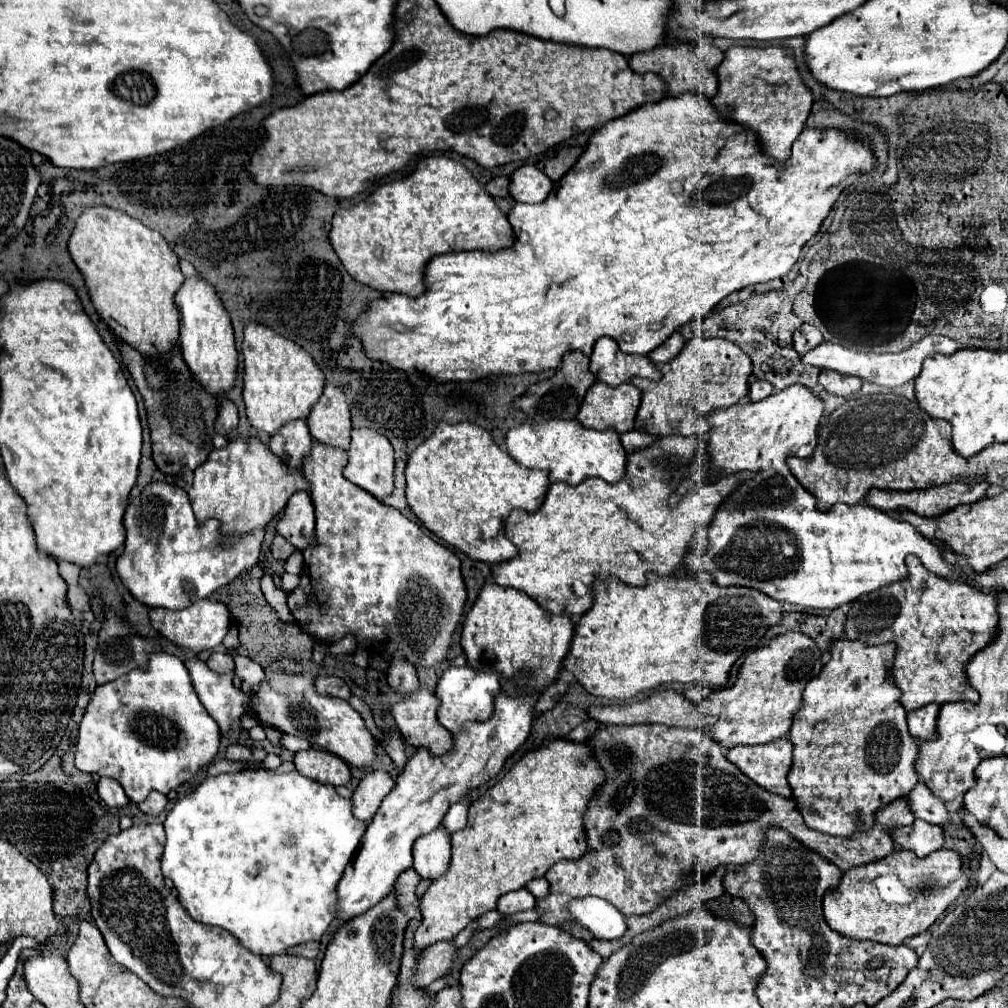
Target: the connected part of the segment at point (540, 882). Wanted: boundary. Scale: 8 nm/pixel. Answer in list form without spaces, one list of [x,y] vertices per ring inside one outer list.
[[[533,879],[533,881],[529,881],[529,885],[527,885],[527,889],[537,897],[537,899],[541,899],[541,897],[545,897],[545,893],[549,893],[549,883],[547,883],[547,879]]]

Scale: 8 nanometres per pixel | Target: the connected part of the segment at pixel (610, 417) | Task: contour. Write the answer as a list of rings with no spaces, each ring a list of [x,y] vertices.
[[[597,381],[587,391],[577,419],[589,429],[615,429],[617,433],[627,433],[633,429],[639,401],[641,393],[631,383],[607,387]]]

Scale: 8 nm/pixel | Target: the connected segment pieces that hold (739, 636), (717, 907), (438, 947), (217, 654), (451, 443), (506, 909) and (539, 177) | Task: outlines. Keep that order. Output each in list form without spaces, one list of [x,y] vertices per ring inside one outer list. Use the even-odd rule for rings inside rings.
[[[655,573],[647,575],[647,583],[645,587],[631,587],[625,585],[621,581],[617,581],[615,577],[609,577],[605,581],[597,579],[593,581],[593,607],[579,619],[575,633],[573,633],[573,641],[571,641],[571,649],[565,655],[567,657],[567,671],[571,671],[575,675],[575,679],[585,687],[587,693],[595,695],[595,697],[607,697],[607,699],[631,699],[637,693],[655,689],[663,683],[671,683],[671,681],[679,681],[679,683],[699,683],[705,681],[713,687],[725,687],[727,679],[729,679],[729,671],[731,665],[747,651],[755,649],[759,645],[759,641],[763,639],[767,627],[775,625],[781,621],[781,611],[783,605],[779,601],[773,601],[771,597],[765,597],[765,593],[755,591],[755,589],[743,589],[743,587],[717,587],[709,581],[709,577],[705,577],[703,573],[693,577],[693,579],[679,579],[679,577],[659,577]]]
[[[723,893],[717,899],[705,901],[703,907],[715,915],[717,919],[725,919],[725,921],[735,921],[739,927],[751,927],[755,921],[753,911],[747,907],[747,903],[741,897],[733,897],[729,893]]]
[[[437,941],[429,945],[417,963],[417,973],[413,983],[417,987],[427,987],[437,977],[443,977],[447,969],[453,967],[457,953],[459,949],[453,945],[453,941]]]
[[[213,651],[209,661],[207,661],[207,665],[215,673],[231,673],[235,669],[233,657],[229,653],[223,653],[223,651]]]
[[[439,423],[435,433],[421,443],[407,461],[407,501],[417,515],[417,519],[439,539],[457,547],[465,555],[485,563],[501,563],[513,559],[517,555],[517,547],[505,539],[503,523],[513,509],[537,511],[543,505],[545,493],[549,489],[549,477],[545,471],[533,471],[517,465],[499,445],[491,439],[491,435],[475,425],[475,423]]]
[[[525,887],[511,891],[511,893],[505,893],[497,901],[497,911],[501,915],[513,915],[513,913],[527,911],[527,909],[533,909],[533,907],[535,907],[535,897]]]
[[[521,165],[513,171],[509,195],[521,203],[541,203],[547,199],[553,183],[535,165]]]

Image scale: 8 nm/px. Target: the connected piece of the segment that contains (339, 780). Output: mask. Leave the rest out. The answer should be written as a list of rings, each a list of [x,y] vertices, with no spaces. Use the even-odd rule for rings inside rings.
[[[311,747],[307,751],[297,751],[293,763],[297,771],[301,771],[305,777],[333,787],[347,785],[351,779],[349,765],[341,757],[317,747]]]

